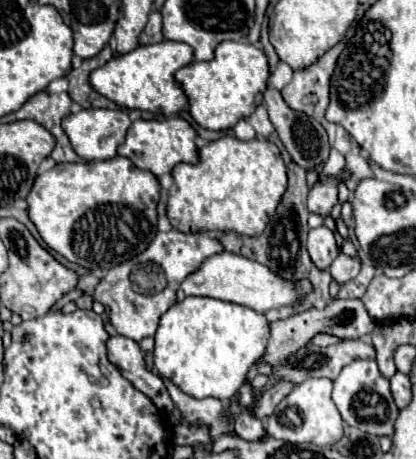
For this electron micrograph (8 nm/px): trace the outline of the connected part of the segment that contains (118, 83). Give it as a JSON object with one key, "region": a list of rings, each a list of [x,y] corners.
{"region":[[[162,40],[158,44],[138,46],[132,52],[112,56],[104,66],[90,72],[90,86],[106,96],[108,100],[116,102],[118,106],[126,106],[128,110],[148,110],[154,114],[162,114],[166,118],[174,116],[182,108],[188,106],[188,98],[182,88],[174,80],[174,72],[194,60],[194,52],[188,44]]]}

